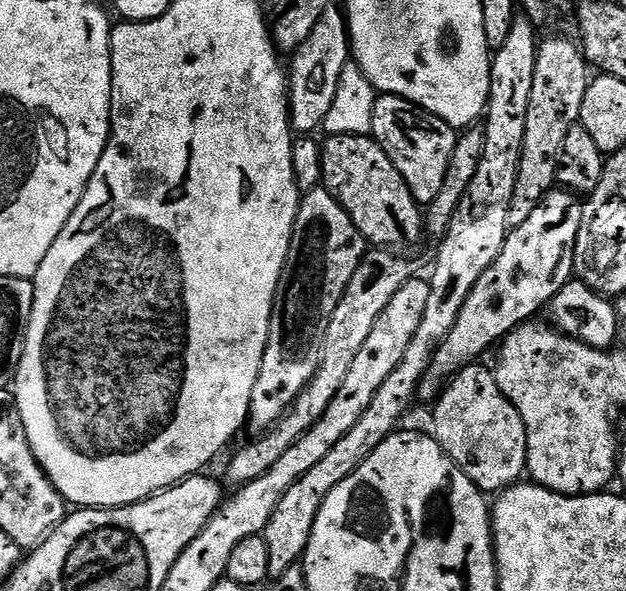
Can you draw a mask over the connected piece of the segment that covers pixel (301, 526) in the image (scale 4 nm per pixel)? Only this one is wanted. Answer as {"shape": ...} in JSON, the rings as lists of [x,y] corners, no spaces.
{"shape":[[[527,16],[516,17],[505,44],[497,48],[492,55],[489,68],[489,104],[483,115],[485,151],[479,162],[479,172],[475,172],[475,180],[471,180],[455,216],[449,221],[448,230],[440,239],[440,242],[442,241],[441,251],[438,252],[437,263],[433,266],[433,278],[428,279],[429,295],[427,296],[427,308],[423,312],[423,320],[419,322],[419,328],[415,330],[415,336],[411,338],[411,344],[403,352],[403,360],[399,360],[399,364],[393,369],[391,376],[387,376],[387,380],[379,386],[379,392],[375,394],[371,404],[355,424],[355,428],[348,430],[339,440],[339,444],[335,444],[335,448],[331,448],[331,452],[327,452],[327,456],[323,456],[323,460],[319,460],[319,464],[315,464],[315,468],[311,468],[311,472],[307,472],[302,478],[298,479],[279,500],[278,506],[263,533],[266,546],[269,549],[270,575],[287,574],[292,566],[298,565],[304,559],[305,549],[309,543],[317,513],[325,497],[331,492],[331,488],[335,488],[347,476],[354,474],[359,468],[359,464],[363,464],[365,457],[384,438],[389,437],[402,425],[402,423],[400,424],[401,417],[408,412],[409,405],[412,404],[413,397],[417,394],[417,385],[420,387],[424,383],[429,365],[433,362],[434,352],[443,344],[443,340],[447,338],[451,328],[455,326],[455,320],[459,316],[463,304],[467,304],[467,296],[471,296],[471,288],[475,288],[479,276],[483,276],[483,272],[487,272],[487,268],[491,268],[491,264],[495,264],[499,252],[505,246],[505,240],[509,237],[511,229],[509,209],[511,208],[512,192],[515,191],[516,173],[519,172],[527,110],[531,103],[532,84],[535,83],[539,35],[537,36],[534,26],[536,25],[531,18]]]}

